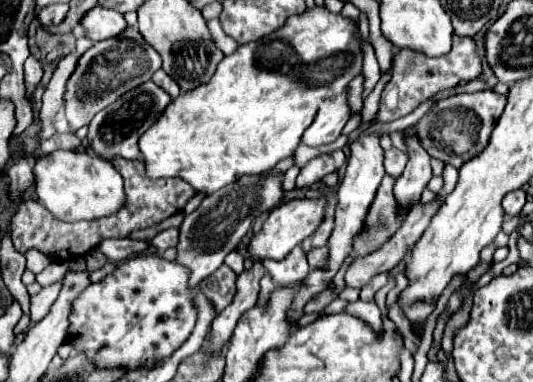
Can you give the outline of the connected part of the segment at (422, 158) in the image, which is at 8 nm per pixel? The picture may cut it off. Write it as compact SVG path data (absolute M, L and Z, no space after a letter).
M413 128L403 130L403 134L405 134L407 148L409 148L409 162L407 162L403 174L397 178L395 188L393 188L395 198L399 202L399 214L407 214L407 210L419 202L421 192L425 190L427 182L431 180L429 154L421 148Z

